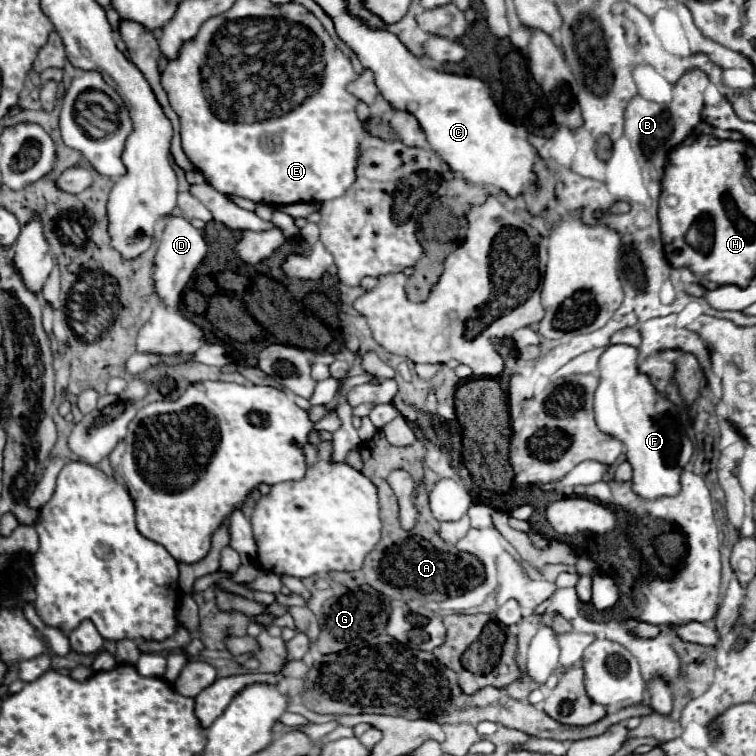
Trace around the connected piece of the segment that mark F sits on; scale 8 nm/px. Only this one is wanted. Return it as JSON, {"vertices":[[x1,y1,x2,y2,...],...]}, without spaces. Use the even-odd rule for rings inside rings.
{"vertices":[[609,345,599,359,599,375,601,375,601,383,595,391,595,421,601,431,625,443,627,461,633,467,633,479,631,479,633,493,643,497,645,501,655,501,661,497,675,497,681,491,681,481,679,481,681,471,683,471,681,465,687,465,693,455,693,443,687,439,685,431,677,423,675,405,669,399,665,399,665,395,655,391,649,377,639,373,635,347]]}

